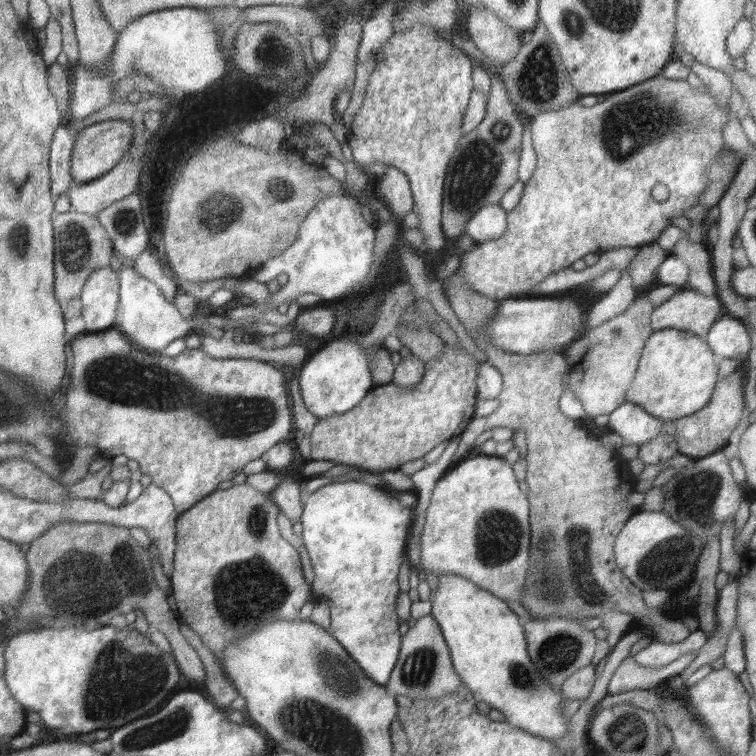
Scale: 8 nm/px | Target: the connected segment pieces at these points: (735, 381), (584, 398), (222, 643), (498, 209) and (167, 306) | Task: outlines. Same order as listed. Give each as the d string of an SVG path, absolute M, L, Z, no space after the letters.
M740 366L728 377L718 380L712 398L702 410L674 420L675 439L681 454L694 460L700 459L713 452L722 451L724 446L728 444L728 438L740 424L740 418L744 414L744 406L746 405L744 400L746 380L743 371L745 371L744 366Z
M640 293L622 314L582 334L578 340L564 348L563 354L567 360L567 372L562 379L564 391L572 389L576 393L588 417L609 415L626 400L626 393L635 378L646 340L655 331L651 324L653 310L648 294Z
M248 483L234 485L225 490L218 489L214 494L210 494L208 498L199 502L192 510L181 513L179 518L179 547L177 550L176 572L172 580L172 583L176 586L176 597L180 604L179 614L184 623L188 623L194 628L194 630L202 636L204 642L208 644L208 648L211 648L214 652L226 652L232 644L236 644L238 640L248 638L248 636L254 634L260 626L266 626L266 624L270 624L270 622L286 620L286 618L288 618L288 620L299 619L304 606L306 606L308 602L316 600L314 585L310 584L304 575L300 549L282 534L281 524L279 522L281 513L282 508L277 504L271 493L260 492L258 488L254 488L254 486L250 486Z
M490 204L482 206L466 226L466 233L477 244L491 242L502 237L508 229L508 213L502 206Z
M122 264L119 270L122 285L122 316L115 328L118 328L140 348L164 353L164 350L178 338L190 335L196 328L194 320L182 316L178 306L170 302L161 286L138 272L136 266L130 268Z

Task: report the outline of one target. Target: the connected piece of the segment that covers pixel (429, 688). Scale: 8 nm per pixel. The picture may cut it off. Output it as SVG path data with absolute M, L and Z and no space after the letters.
M431 614L419 617L402 638L402 650L393 668L392 678L385 684L386 691L394 696L407 696L412 699L436 700L446 694L456 692L463 682L455 671L442 629Z

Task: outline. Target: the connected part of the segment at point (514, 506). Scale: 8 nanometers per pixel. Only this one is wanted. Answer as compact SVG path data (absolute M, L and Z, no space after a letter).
M478 455L473 458L464 458L457 463L457 466L446 475L442 476L436 483L432 493L430 505L427 508L426 521L423 532L421 534L421 563L422 566L436 576L442 574L454 574L454 576L464 576L470 582L474 582L476 586L484 588L498 596L500 599L514 600L520 602L522 594L524 594L524 582L526 582L526 574L528 574L528 566L530 566L530 516L529 500L527 493L522 492L516 480L516 475L512 470L512 465L508 464L504 458L490 455Z

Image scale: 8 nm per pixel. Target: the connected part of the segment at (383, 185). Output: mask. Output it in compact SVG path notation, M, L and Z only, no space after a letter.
M388 165L386 174L378 184L378 190L388 202L388 209L392 212L397 223L403 222L410 210L414 210L414 196L411 184L404 172Z

